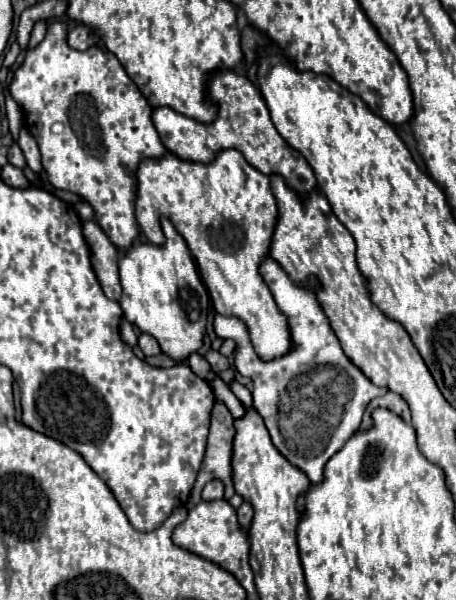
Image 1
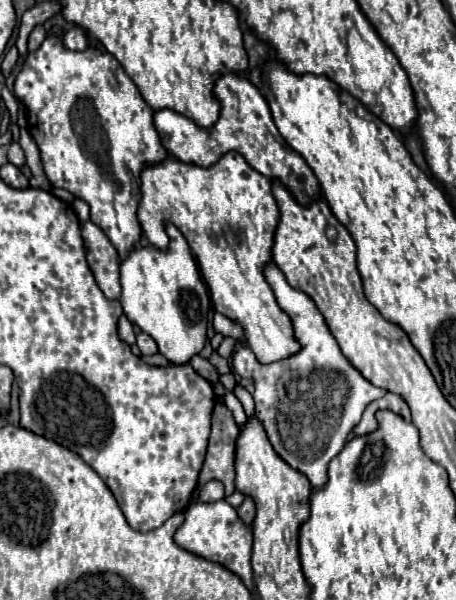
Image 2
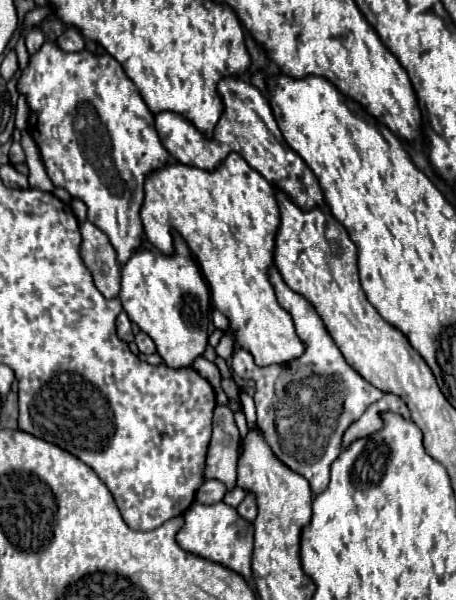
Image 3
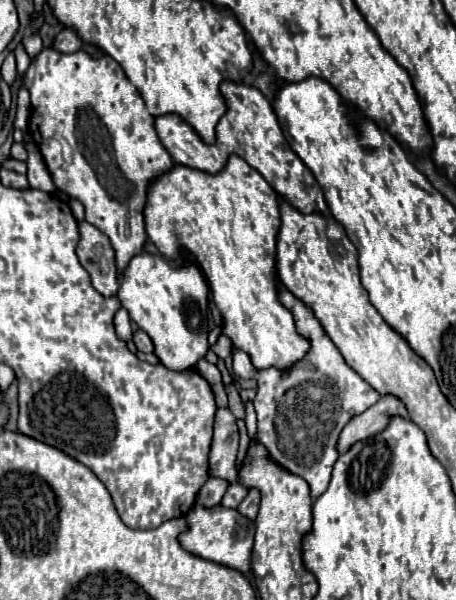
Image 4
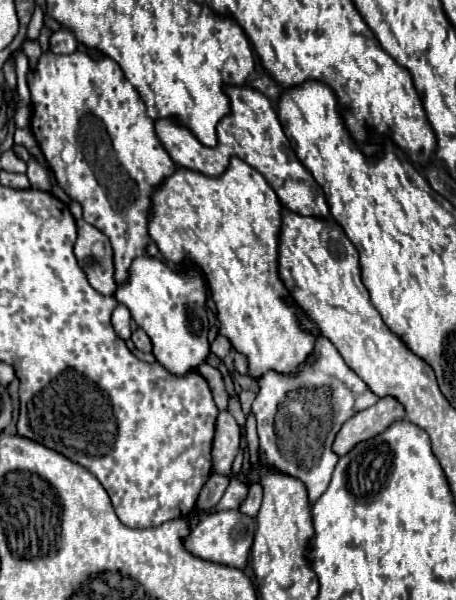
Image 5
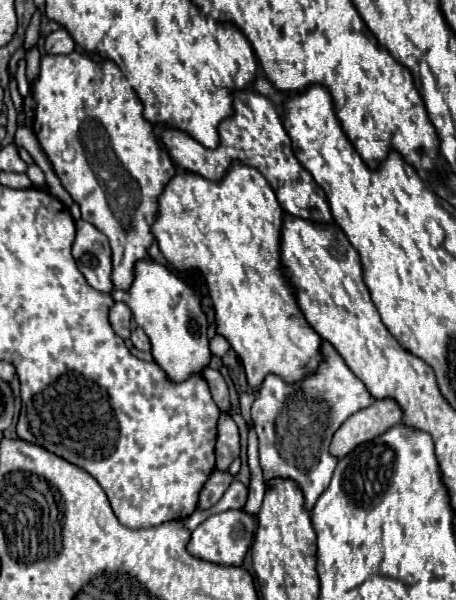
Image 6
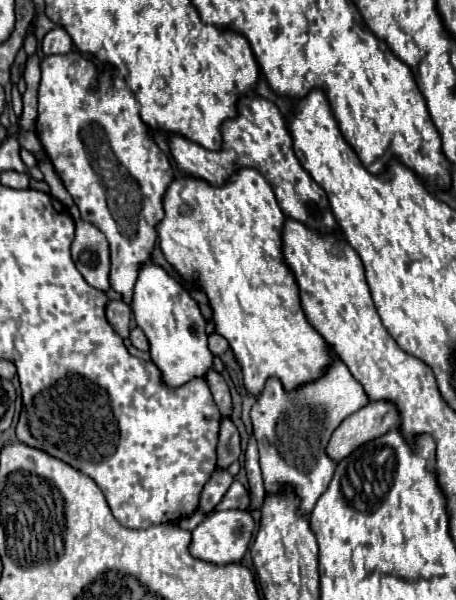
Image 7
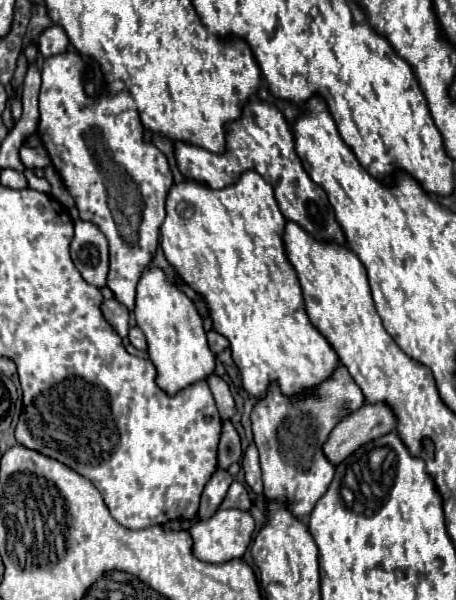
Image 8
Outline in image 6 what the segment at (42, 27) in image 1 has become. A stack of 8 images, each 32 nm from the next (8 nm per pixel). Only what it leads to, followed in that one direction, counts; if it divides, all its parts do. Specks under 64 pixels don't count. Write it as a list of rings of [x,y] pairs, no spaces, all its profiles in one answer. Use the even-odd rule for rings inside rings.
[[[38,46],[26,50],[26,62],[28,62],[28,82],[34,82],[34,76],[38,76],[38,60],[40,60]]]

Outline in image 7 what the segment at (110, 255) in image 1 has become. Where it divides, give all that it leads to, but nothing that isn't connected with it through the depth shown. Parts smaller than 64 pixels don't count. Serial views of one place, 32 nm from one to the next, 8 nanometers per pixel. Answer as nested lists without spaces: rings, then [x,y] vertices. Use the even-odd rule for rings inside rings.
[[[76,222],[76,238],[72,242],[72,260],[84,280],[96,290],[110,288],[110,250],[106,236],[90,222]]]

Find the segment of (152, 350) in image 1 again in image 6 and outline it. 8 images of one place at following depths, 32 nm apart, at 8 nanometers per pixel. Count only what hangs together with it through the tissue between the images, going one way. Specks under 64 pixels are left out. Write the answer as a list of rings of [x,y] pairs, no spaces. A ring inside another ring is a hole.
[[[136,328],[136,330],[132,332],[130,340],[132,340],[132,344],[134,344],[138,350],[142,350],[142,352],[148,352],[148,350],[150,350],[150,340],[148,340],[148,336],[144,334],[142,328]]]

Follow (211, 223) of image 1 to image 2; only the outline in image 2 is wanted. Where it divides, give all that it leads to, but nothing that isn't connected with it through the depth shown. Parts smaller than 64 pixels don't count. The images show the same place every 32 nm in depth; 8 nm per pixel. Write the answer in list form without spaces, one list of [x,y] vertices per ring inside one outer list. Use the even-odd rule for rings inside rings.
[[[226,152],[224,156],[218,158],[218,162],[214,162],[208,168],[202,168],[198,164],[186,164],[168,156],[158,164],[144,166],[144,170],[140,172],[140,180],[142,180],[140,184],[142,198],[138,204],[138,220],[142,232],[158,248],[166,248],[166,232],[162,232],[162,220],[170,220],[182,232],[182,236],[186,236],[192,256],[210,290],[214,308],[242,324],[246,332],[246,342],[250,344],[258,360],[262,364],[270,364],[274,360],[282,360],[298,352],[300,344],[294,340],[290,318],[286,316],[286,312],[278,308],[274,294],[262,274],[264,266],[272,260],[270,250],[280,216],[276,198],[272,196],[270,180],[262,176],[258,170],[254,170],[240,152]]]

